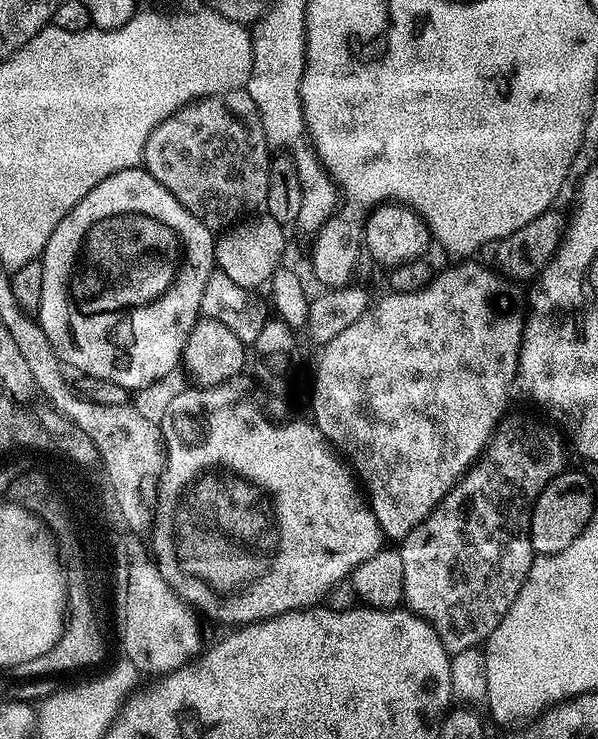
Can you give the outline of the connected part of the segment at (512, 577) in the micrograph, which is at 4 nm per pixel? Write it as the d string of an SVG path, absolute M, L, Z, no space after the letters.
M505 415L504 419L493 432L491 440L484 447L480 457L476 463L465 472L464 477L459 480L453 488L446 494L446 498L442 498L442 502L438 502L438 506L433 510L420 525L416 527L412 533L399 541L398 547L402 554L402 578L404 579L404 600L407 607L415 614L423 617L429 624L434 626L442 644L445 646L449 655L456 655L462 650L477 647L485 643L488 636L497 629L498 623L505 617L510 610L510 606L514 606L514 598L518 598L518 590L522 590L522 582L526 582L526 574L530 574L530 566L534 559L532 551L532 504L538 498L538 494L542 494L542 490L549 484L559 472L565 471L564 464L564 448L566 452L566 444L562 439L561 433L555 427L549 426L543 419L531 420L528 416L512 416Z

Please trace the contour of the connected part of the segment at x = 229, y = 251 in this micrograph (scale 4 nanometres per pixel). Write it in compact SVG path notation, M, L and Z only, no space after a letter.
M254 214L237 221L215 239L217 269L226 274L235 285L259 289L258 286L271 281L273 273L281 265L283 248L288 239L284 232L283 225L267 214Z

